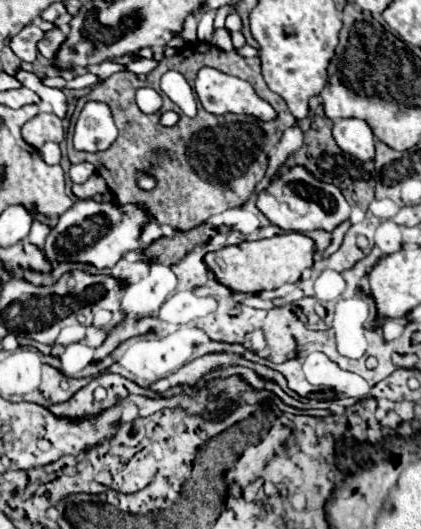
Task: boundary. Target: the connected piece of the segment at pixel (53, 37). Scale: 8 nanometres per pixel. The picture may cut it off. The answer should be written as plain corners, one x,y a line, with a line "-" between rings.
52,28
52,30
46,32
44,38
38,42
38,50
40,50
40,54
42,54
44,58
52,60
52,58
56,56
56,50
58,50
60,44
64,42
64,38
66,38
64,30
60,30
60,28

